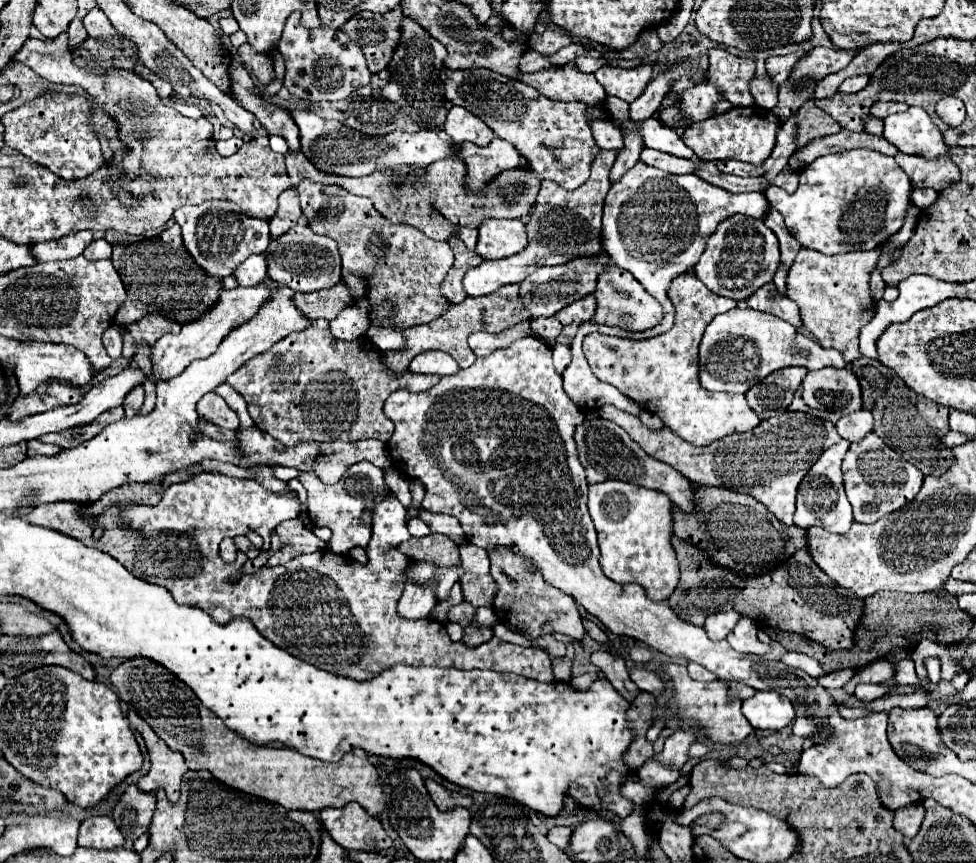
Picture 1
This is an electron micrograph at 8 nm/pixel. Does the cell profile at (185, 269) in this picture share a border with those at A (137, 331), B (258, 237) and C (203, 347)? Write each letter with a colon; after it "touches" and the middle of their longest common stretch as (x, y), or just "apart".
A: touches (148, 314)
B: touches (192, 258)
C: touches (205, 313)

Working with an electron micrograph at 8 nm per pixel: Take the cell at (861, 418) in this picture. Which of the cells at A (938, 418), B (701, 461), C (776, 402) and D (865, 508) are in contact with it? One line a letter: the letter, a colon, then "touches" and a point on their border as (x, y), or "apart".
A: touches (872, 417)
B: touches (837, 431)
C: apart
D: touches (862, 438)

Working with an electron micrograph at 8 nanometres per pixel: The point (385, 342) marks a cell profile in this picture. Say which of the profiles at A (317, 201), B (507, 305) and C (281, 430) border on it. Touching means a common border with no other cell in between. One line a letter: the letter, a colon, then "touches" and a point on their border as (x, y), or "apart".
A: touches (396, 327)
B: touches (396, 349)
C: touches (373, 343)

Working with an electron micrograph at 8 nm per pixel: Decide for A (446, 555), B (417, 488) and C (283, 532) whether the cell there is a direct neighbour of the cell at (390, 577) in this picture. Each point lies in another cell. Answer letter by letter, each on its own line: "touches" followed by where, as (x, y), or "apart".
A: touches (403, 551)
B: touches (405, 515)
C: touches (306, 553)

